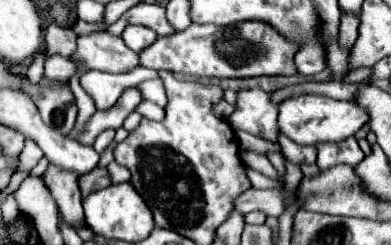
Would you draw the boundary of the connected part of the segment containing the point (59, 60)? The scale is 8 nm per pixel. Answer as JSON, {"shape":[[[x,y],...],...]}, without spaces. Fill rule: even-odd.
{"shape":[[[57,55],[45,62],[44,75],[50,79],[69,81],[75,72],[75,66],[68,58]]]}

